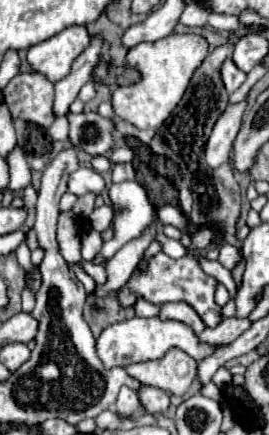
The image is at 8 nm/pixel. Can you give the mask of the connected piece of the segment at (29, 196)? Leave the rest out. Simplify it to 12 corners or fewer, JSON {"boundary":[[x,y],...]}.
{"boundary":[[28,185],[24,189],[27,218],[22,231],[27,235],[34,226],[37,191]]}

